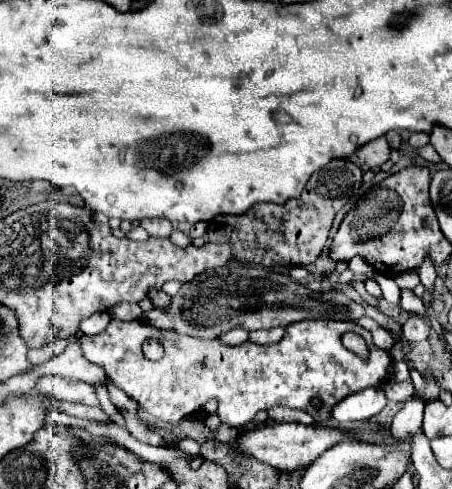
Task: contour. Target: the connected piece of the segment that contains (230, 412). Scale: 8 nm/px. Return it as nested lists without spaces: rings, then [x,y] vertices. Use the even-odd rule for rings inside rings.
[[[111,319],[107,329],[99,335],[81,337],[81,351],[91,363],[99,365],[119,389],[165,425],[179,425],[189,419],[193,411],[203,409],[209,399],[217,399],[221,423],[237,429],[253,423],[259,411],[277,405],[303,409],[313,415],[317,423],[325,423],[331,419],[333,405],[347,395],[383,385],[393,365],[389,351],[375,347],[369,331],[353,321],[333,319],[293,323],[285,327],[283,339],[273,345],[245,341],[235,347],[221,343],[221,339],[197,339],[157,329],[143,319]],[[349,331],[365,339],[369,349],[365,359],[345,349],[341,343],[341,337]],[[147,339],[155,339],[163,345],[165,355],[159,361],[145,359],[141,345]],[[315,399],[321,401],[321,407],[313,405]]]

